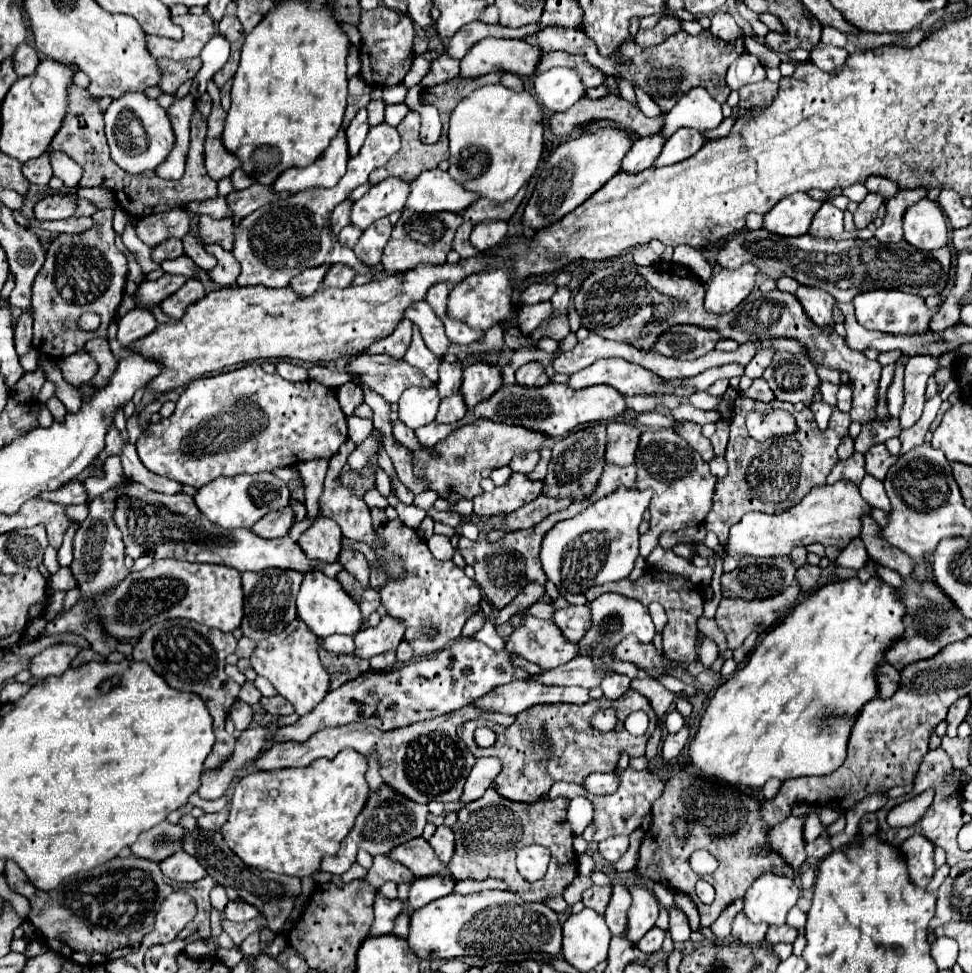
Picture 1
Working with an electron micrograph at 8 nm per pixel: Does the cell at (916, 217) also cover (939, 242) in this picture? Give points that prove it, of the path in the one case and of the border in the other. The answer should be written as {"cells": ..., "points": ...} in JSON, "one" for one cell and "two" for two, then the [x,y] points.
{"cells":"one","points":[[938,239]]}

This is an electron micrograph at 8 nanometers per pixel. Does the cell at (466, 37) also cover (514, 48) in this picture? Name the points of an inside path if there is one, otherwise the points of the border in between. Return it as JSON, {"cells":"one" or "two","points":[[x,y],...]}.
{"cells":"two","points":[[460,60],[466,56],[466,53],[470,50],[470,47],[474,46],[474,43],[482,41],[482,39],[487,39],[488,37],[522,38]]}

